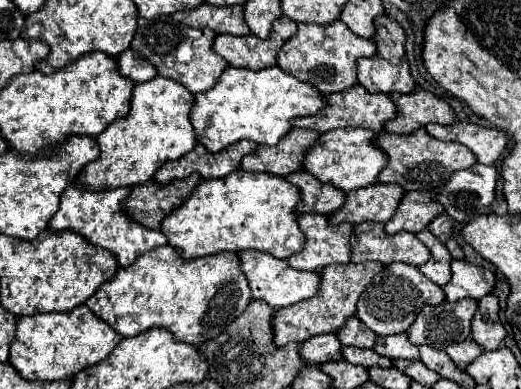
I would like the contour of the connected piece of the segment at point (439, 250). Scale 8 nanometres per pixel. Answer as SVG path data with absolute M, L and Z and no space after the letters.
M424 229L424 231L420 231L420 233L416 233L416 237L430 249L430 261L428 263L424 263L422 267L418 267L430 281L434 281L436 285L446 285L448 283L448 279L450 279L450 275L452 275L452 271L450 271L450 261L452 261L452 257L450 257L450 253L448 253L448 249L438 241L438 239L434 239L434 235L428 231L428 229Z

